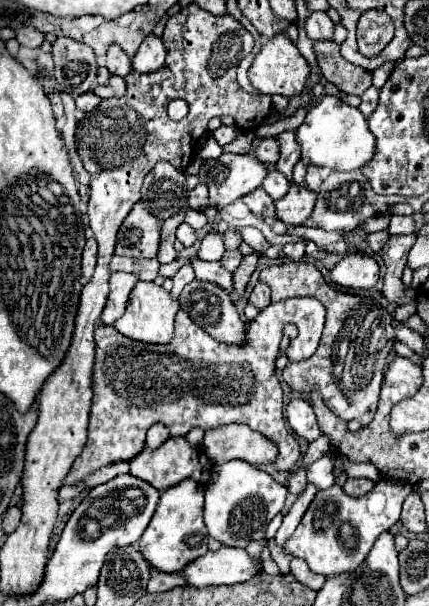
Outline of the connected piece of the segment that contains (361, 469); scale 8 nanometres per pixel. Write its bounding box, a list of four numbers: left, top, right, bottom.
[331,455,381,481]

